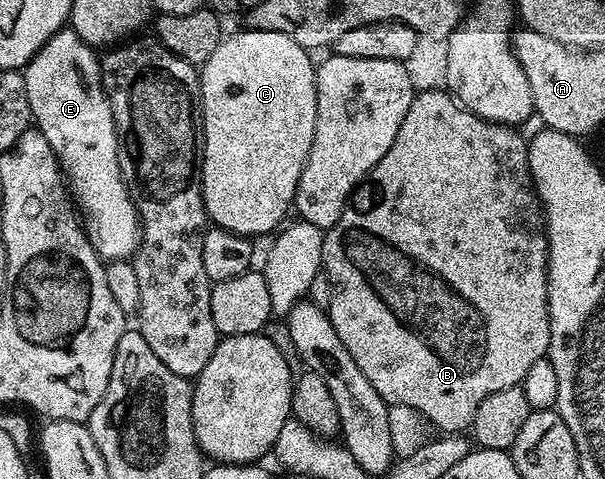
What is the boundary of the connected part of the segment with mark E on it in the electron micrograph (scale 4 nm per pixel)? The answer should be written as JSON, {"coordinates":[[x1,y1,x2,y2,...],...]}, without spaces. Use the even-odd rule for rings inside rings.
{"coordinates":[[65,28,46,40,42,49,23,67,22,73,32,122,35,129,40,130,46,140,50,140,50,148,54,148,54,156,60,162,67,189,75,205,79,207,78,214,90,244,101,259,108,262,131,259,140,247,140,214,132,203,128,185,124,183,124,173,120,167,120,138,116,135,110,100,100,79,100,58,97,51,87,46,82,36,78,36,71,28]]}

